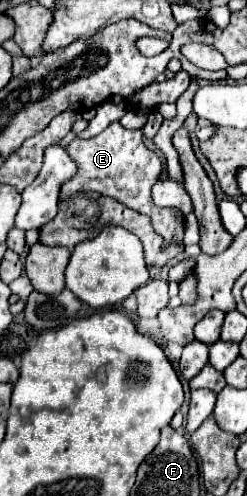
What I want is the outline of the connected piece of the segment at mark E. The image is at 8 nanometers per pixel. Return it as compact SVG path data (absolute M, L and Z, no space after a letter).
M115 121L103 133L89 141L71 141L65 151L71 159L75 159L77 173L67 183L63 183L59 193L61 199L67 199L77 191L95 191L99 195L113 197L129 209L147 215L155 233L163 237L163 247L183 243L183 213L177 207L157 207L151 199L151 187L159 181L163 167L161 159L145 147L141 131L127 131Z

